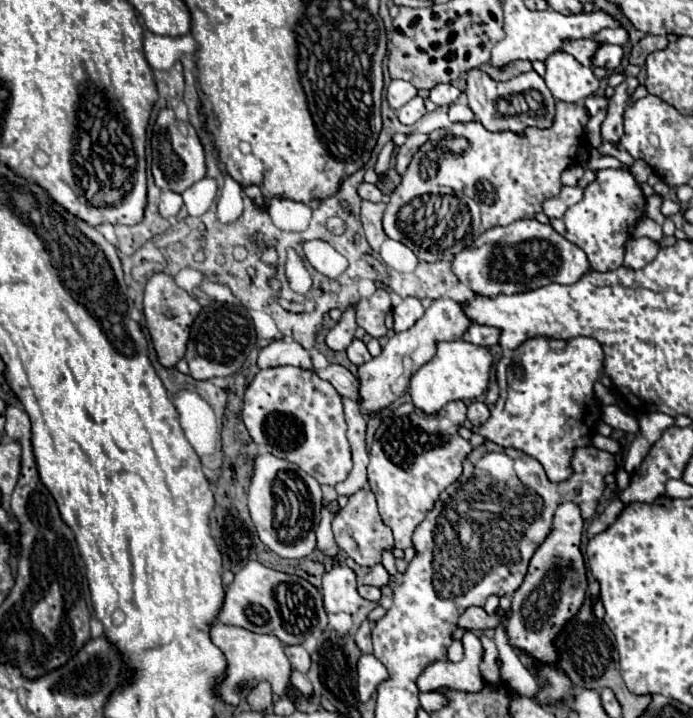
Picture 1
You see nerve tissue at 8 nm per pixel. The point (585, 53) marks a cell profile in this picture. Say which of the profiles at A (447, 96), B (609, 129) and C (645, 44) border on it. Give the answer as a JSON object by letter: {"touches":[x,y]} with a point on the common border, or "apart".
{"A":"apart","B":"apart","C":"apart"}

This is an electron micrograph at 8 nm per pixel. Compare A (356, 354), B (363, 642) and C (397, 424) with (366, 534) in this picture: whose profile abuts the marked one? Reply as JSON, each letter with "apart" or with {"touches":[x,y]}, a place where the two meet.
{"A":"apart","B":"apart","C":{"touches":[381,516]}}

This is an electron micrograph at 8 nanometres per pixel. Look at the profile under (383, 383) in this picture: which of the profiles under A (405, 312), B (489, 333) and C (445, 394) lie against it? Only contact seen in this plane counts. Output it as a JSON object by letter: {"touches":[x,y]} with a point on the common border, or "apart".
{"A":{"touches":[412,325]},"B":{"touches":[466,330]},"C":{"touches":[431,358]}}

